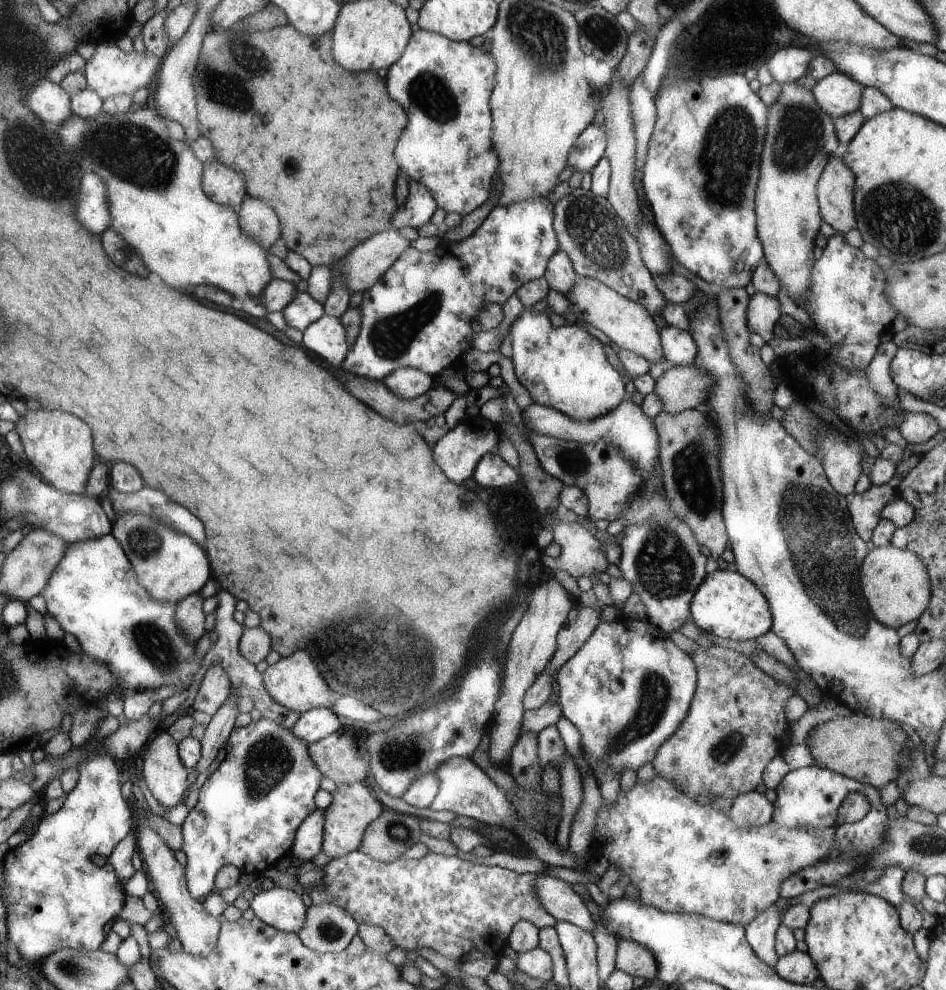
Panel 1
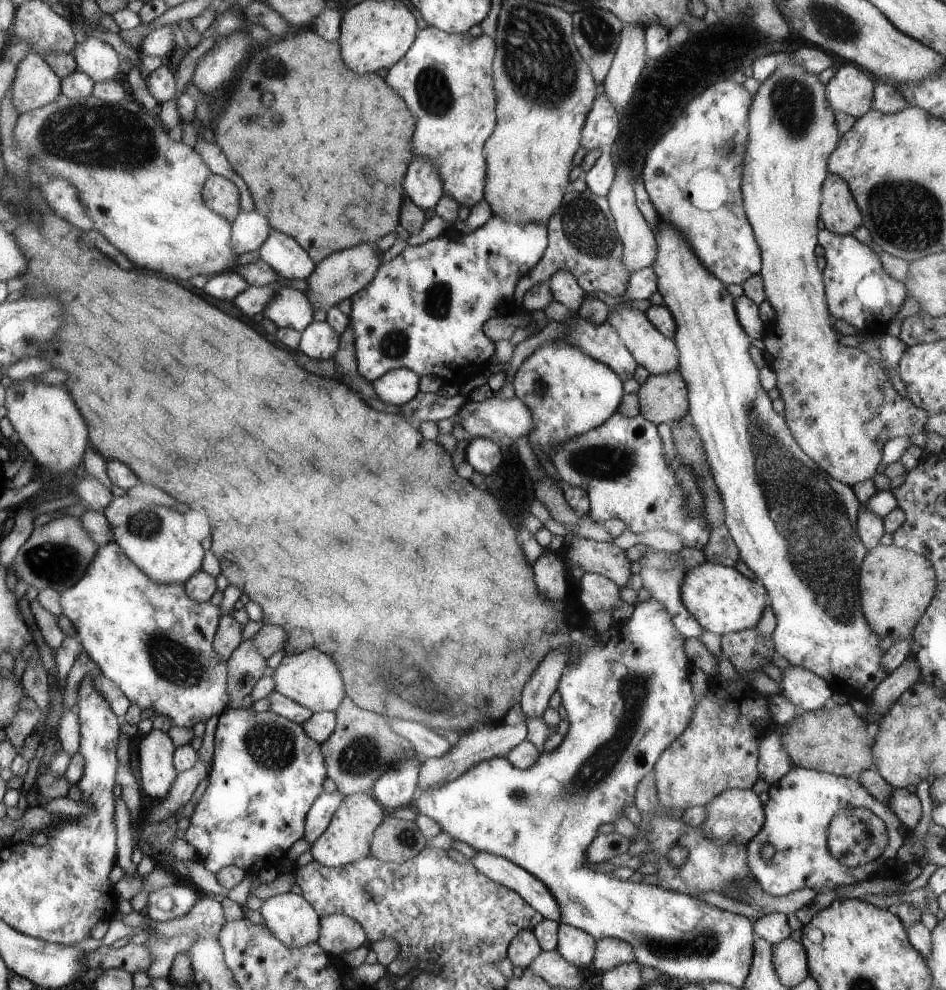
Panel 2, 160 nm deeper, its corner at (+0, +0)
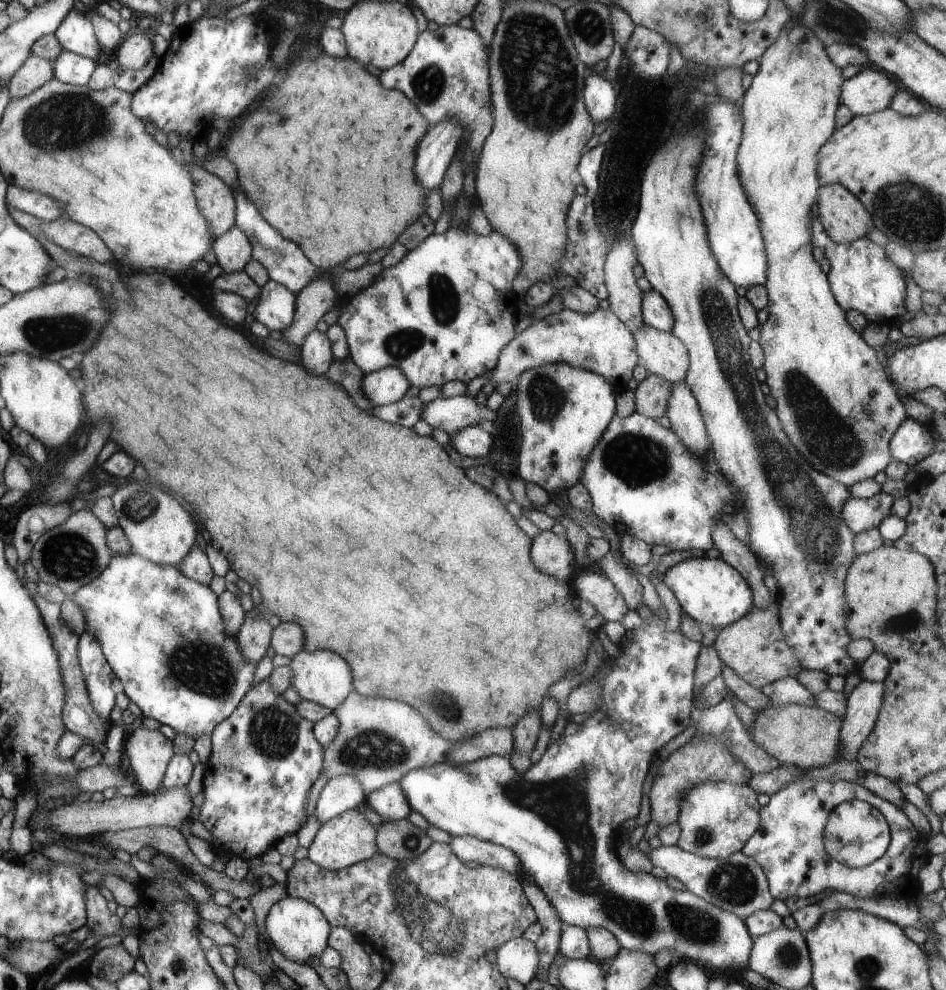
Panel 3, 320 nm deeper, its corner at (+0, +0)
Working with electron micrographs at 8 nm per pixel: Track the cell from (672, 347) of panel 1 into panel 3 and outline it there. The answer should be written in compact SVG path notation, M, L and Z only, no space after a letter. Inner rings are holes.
M654 289L642 293L641 313L643 324L662 332L671 332L674 315L666 299Z

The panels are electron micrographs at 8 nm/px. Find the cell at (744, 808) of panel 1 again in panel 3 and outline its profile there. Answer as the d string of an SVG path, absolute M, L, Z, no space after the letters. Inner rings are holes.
M706 781L690 787L679 800L677 821L681 835L676 845L696 856L709 859L725 859L741 851L761 825L761 806L757 795L750 785L726 781Z

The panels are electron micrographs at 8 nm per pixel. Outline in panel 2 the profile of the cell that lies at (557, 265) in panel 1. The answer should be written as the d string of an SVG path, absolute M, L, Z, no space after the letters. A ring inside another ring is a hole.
M566 270L555 272L548 280L553 300L560 302L564 308L578 312L585 300L585 290L578 284L577 278Z

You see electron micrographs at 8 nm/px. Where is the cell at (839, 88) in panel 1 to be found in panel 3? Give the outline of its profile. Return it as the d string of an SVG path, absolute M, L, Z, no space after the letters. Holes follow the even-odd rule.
M866 68L844 81L839 98L855 115L869 115L888 109L897 91L884 72Z

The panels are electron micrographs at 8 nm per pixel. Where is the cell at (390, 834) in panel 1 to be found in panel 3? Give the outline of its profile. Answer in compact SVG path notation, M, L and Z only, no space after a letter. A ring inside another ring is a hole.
M408 818L382 822L377 830L378 852L396 860L418 858L433 842L426 830L410 823Z

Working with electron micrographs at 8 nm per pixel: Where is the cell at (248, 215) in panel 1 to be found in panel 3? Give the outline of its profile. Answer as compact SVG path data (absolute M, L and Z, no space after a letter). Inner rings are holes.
M231 228L225 235L218 237L212 248L217 263L224 272L235 273L244 269L253 257L253 245L244 230Z

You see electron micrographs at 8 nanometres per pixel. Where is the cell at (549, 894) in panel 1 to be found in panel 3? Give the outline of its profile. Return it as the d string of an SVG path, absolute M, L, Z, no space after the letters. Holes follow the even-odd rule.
M450 835L450 848L454 849L462 860L474 860L478 865L498 867L511 872L521 882L524 868L519 858L507 848L493 842L480 840L477 836Z

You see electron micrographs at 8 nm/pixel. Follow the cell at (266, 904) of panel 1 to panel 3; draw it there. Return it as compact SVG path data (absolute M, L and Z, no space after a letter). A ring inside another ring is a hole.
M286 897L278 901L265 918L264 932L280 953L288 960L307 965L311 959L321 960L328 946L328 935L332 925L329 923L325 913L309 901Z

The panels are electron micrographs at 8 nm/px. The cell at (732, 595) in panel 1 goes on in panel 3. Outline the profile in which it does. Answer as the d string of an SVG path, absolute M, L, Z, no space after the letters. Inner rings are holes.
M704 556L686 559L670 567L663 581L678 599L686 616L711 627L732 624L754 606L750 585L738 570L722 558L710 559Z

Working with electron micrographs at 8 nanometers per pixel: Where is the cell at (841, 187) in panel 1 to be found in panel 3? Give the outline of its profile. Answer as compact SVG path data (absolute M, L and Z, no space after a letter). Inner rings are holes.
M841 184L821 186L816 206L826 234L836 244L864 238L874 227L870 212Z

